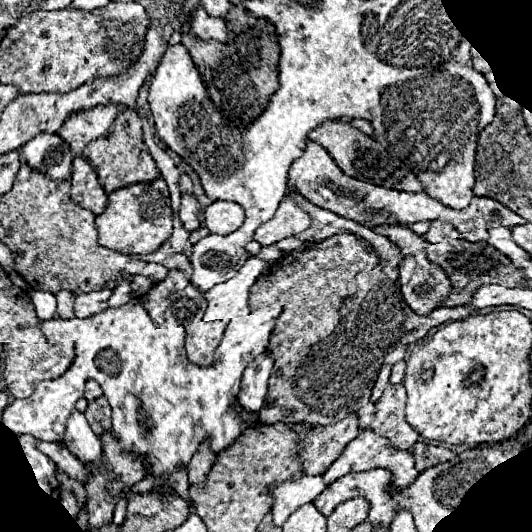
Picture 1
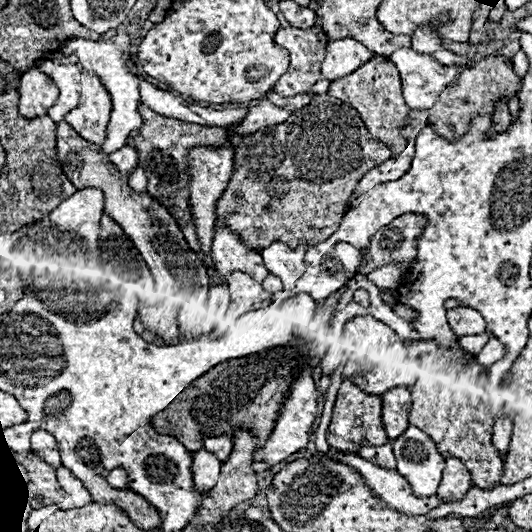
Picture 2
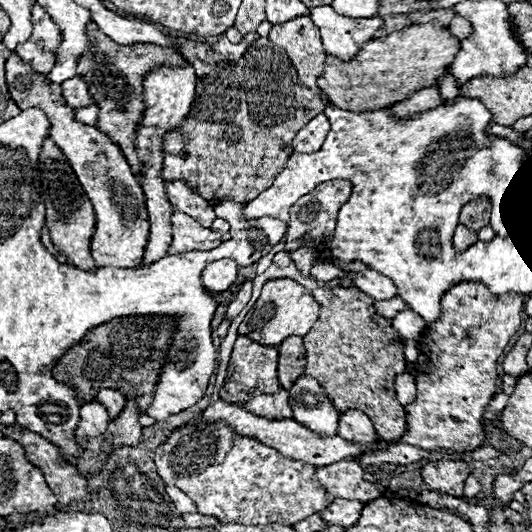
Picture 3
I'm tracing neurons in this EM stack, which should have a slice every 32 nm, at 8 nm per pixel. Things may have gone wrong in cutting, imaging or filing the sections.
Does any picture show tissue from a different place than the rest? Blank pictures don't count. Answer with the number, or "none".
none

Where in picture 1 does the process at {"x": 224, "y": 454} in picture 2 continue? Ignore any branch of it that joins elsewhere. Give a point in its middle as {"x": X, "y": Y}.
{"x": 201, "y": 25}

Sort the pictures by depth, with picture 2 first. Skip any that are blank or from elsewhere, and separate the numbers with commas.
2, 3, 1

